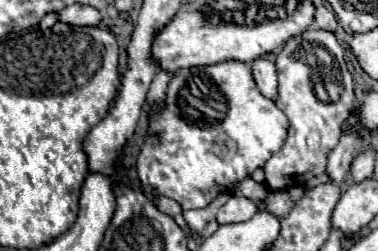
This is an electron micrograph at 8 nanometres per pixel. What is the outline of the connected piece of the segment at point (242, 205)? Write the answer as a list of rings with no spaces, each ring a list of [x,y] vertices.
[[[231,196],[227,204],[223,204],[217,212],[219,224],[233,224],[233,222],[247,222],[257,212],[257,204],[245,196]]]

